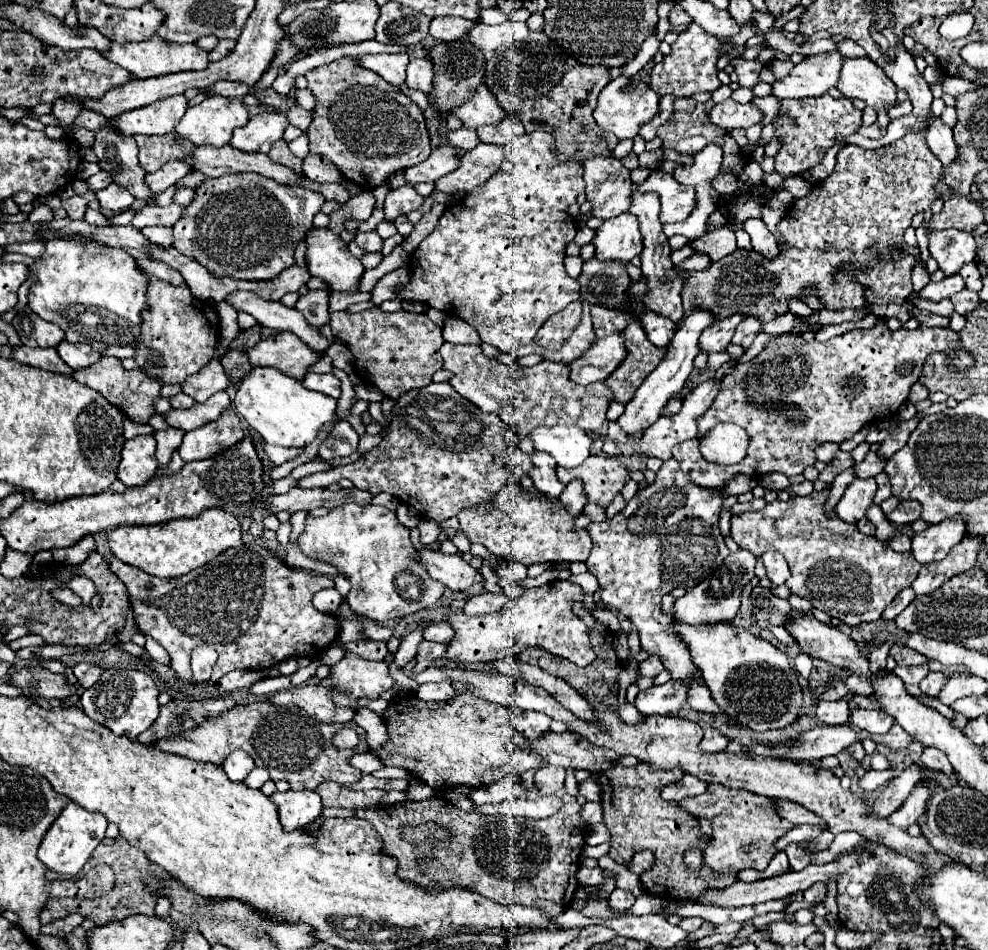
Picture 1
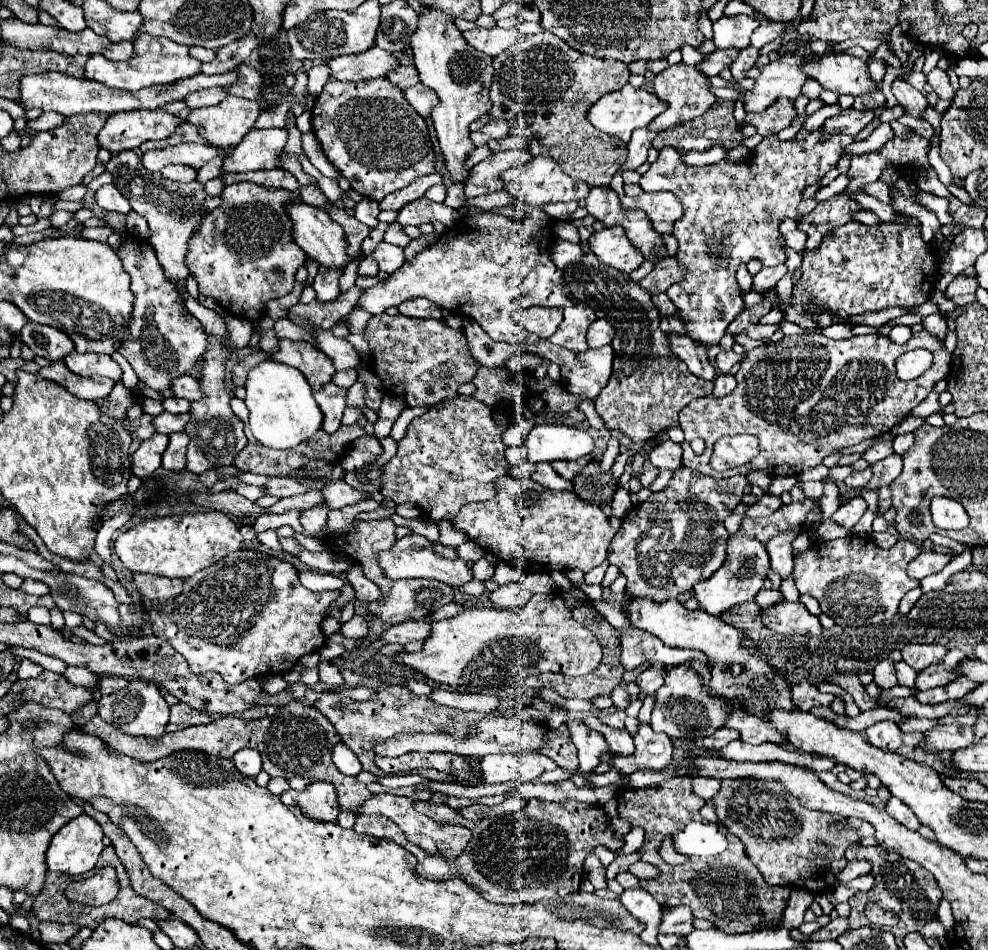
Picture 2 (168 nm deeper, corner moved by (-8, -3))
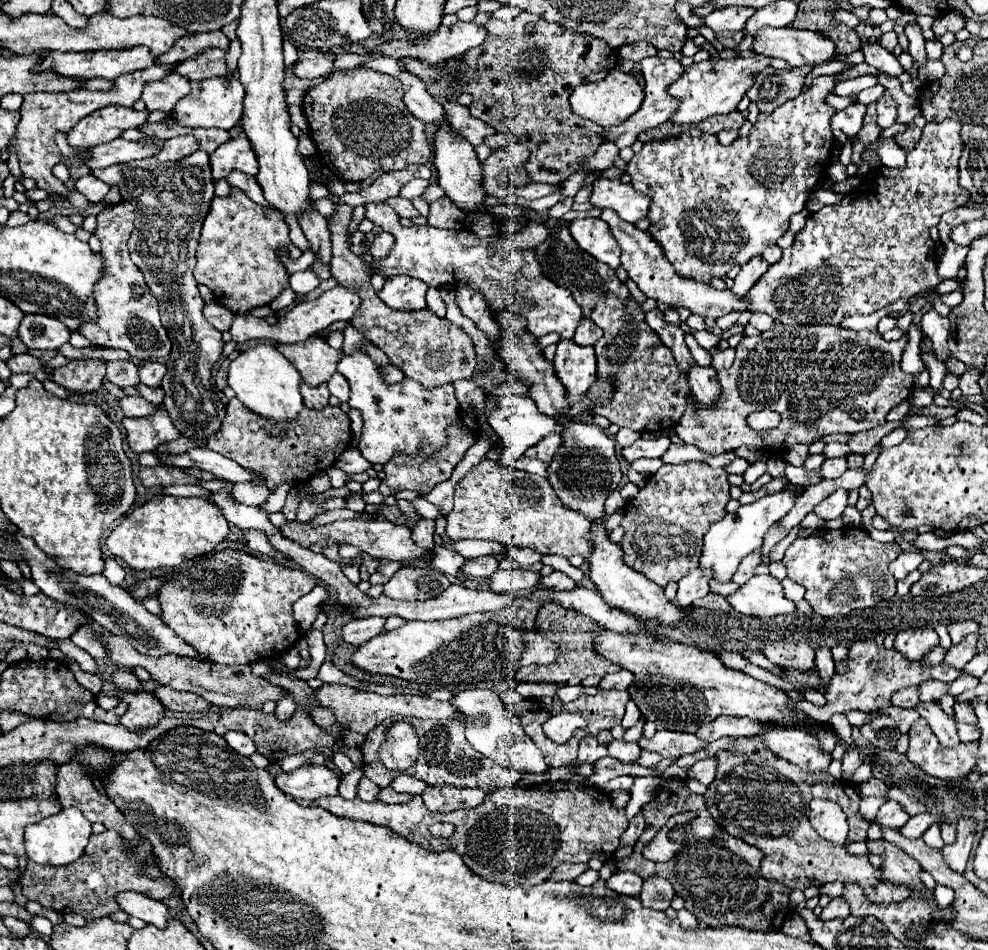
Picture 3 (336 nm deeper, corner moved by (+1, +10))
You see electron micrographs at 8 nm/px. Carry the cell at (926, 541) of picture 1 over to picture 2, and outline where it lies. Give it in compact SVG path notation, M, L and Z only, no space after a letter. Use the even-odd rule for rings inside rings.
M927 551L927 553L919 553L909 565L907 565L907 575L915 581L921 581L923 577L937 573L943 569L943 565L947 565L951 561L951 557L937 553L937 551Z

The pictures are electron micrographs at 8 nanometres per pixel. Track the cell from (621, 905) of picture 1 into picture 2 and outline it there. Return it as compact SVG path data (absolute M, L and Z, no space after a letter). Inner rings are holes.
M633 887L633 889L625 889L619 901L627 907L627 911L633 917L637 917L647 925L647 931L657 931L663 907L655 901L651 893L647 893L641 887Z

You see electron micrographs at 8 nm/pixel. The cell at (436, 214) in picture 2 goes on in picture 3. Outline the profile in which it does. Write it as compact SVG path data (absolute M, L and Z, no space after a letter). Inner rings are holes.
M402 196L388 198L388 200L384 200L384 204L392 206L394 212L396 212L400 218L416 218L416 216L418 216L418 210L412 206L412 202L406 200L406 198L402 198Z

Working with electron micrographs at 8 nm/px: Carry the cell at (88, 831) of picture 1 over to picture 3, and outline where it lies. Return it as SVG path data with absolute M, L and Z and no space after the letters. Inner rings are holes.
M64 808L58 814L52 814L44 818L38 824L26 826L24 844L26 844L26 856L38 864L72 864L82 854L92 836L92 824L82 816L78 808Z

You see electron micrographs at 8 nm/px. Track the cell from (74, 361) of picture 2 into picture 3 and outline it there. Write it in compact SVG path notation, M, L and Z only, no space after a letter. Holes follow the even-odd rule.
M78 358L68 360L68 364L56 368L52 378L72 392L92 394L100 388L104 374L106 374L106 360Z

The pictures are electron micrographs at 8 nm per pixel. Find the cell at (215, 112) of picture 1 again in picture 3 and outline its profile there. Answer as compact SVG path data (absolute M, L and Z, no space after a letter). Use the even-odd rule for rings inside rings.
M236 76L232 78L210 78L202 82L192 82L192 92L178 100L170 112L182 126L200 126L200 128L222 128L230 130L242 118L244 88Z

